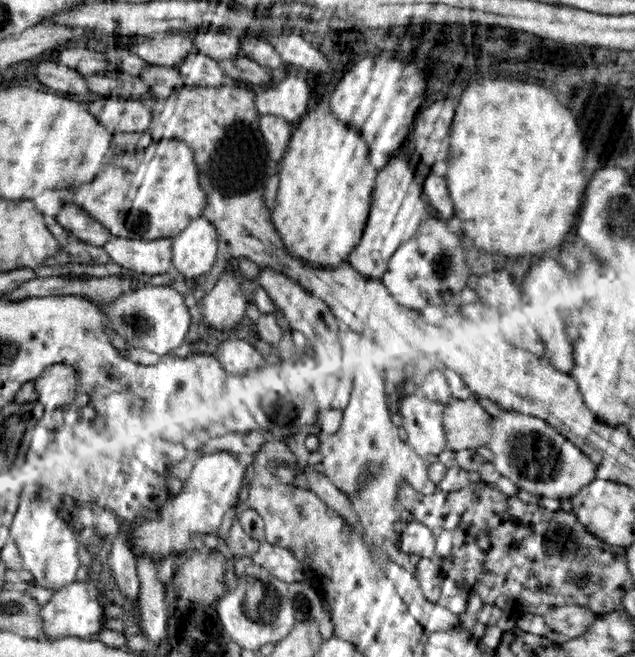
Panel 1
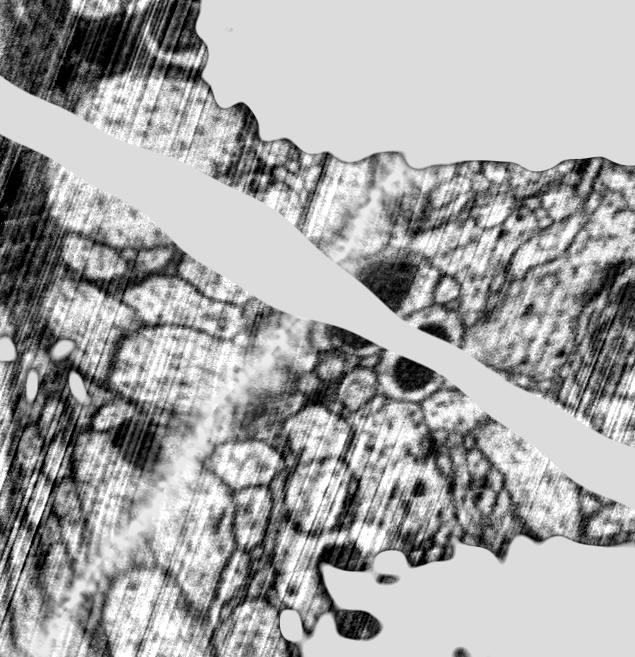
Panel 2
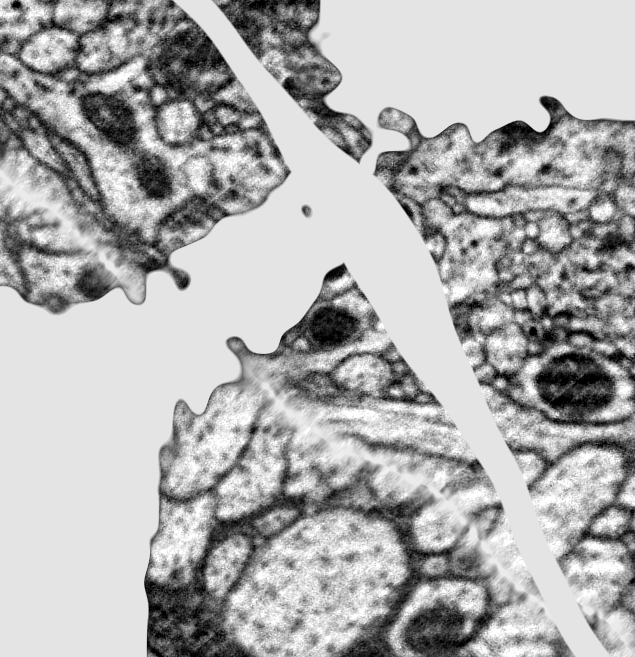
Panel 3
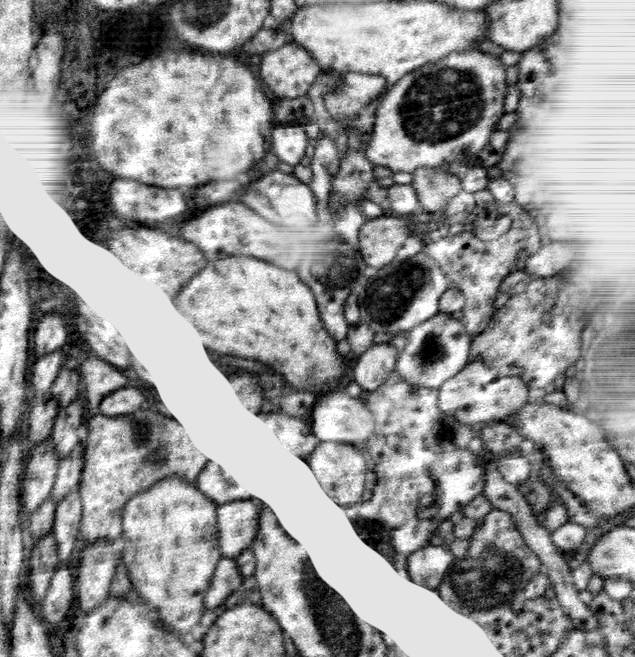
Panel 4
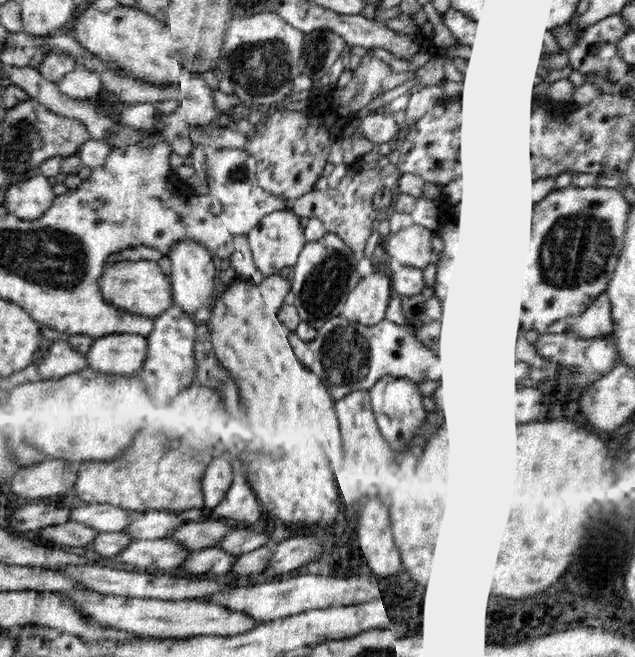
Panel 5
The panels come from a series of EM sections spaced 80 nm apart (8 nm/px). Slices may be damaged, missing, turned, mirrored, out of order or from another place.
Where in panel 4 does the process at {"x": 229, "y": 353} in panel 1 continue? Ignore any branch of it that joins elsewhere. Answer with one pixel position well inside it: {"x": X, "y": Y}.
{"x": 372, "y": 368}

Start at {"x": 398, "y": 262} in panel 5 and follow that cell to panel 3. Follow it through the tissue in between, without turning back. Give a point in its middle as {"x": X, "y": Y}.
{"x": 507, "y": 348}

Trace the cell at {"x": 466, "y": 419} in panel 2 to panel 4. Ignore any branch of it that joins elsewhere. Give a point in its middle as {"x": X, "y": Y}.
{"x": 474, "y": 395}

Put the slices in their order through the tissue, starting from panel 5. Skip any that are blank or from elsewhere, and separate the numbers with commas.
5, 4, 2, 3, 1

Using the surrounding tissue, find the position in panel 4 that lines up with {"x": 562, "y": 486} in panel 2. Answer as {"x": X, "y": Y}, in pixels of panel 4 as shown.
{"x": 593, "y": 448}

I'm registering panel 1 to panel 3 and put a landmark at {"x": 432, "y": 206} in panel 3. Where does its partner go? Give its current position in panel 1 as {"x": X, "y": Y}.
{"x": 300, "y": 454}

